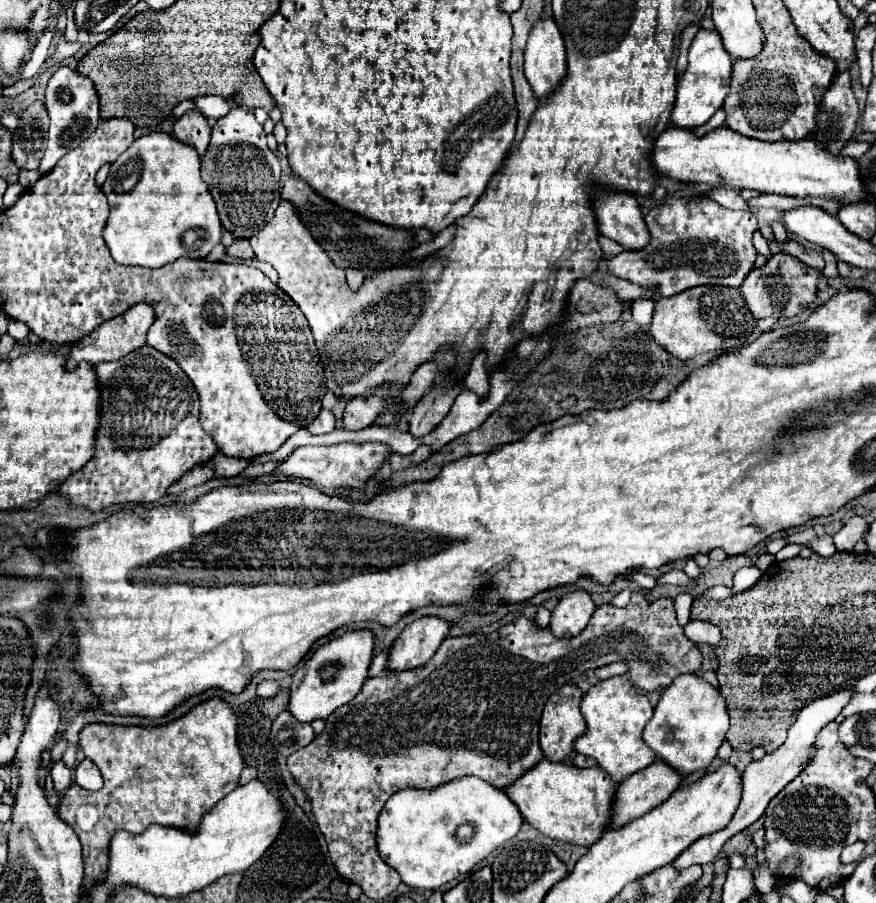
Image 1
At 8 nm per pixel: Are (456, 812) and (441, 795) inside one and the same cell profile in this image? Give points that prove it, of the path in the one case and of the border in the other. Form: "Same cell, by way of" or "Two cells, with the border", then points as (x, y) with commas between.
Same cell, by way of (450, 804)

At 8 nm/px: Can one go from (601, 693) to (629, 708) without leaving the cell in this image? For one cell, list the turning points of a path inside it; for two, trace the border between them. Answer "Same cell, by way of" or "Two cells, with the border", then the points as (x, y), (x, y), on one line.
Same cell, by way of (617, 717)

